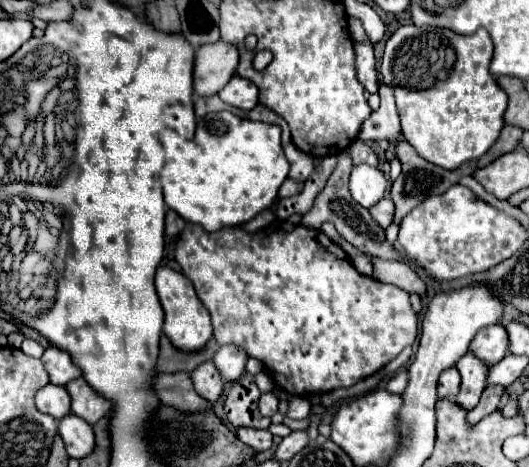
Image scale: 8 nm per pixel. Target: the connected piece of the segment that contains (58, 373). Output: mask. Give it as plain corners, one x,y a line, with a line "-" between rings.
48,347
42,355
42,363
50,373
50,383
54,385
66,385
68,381
82,377
80,369
74,367
70,355
58,347

